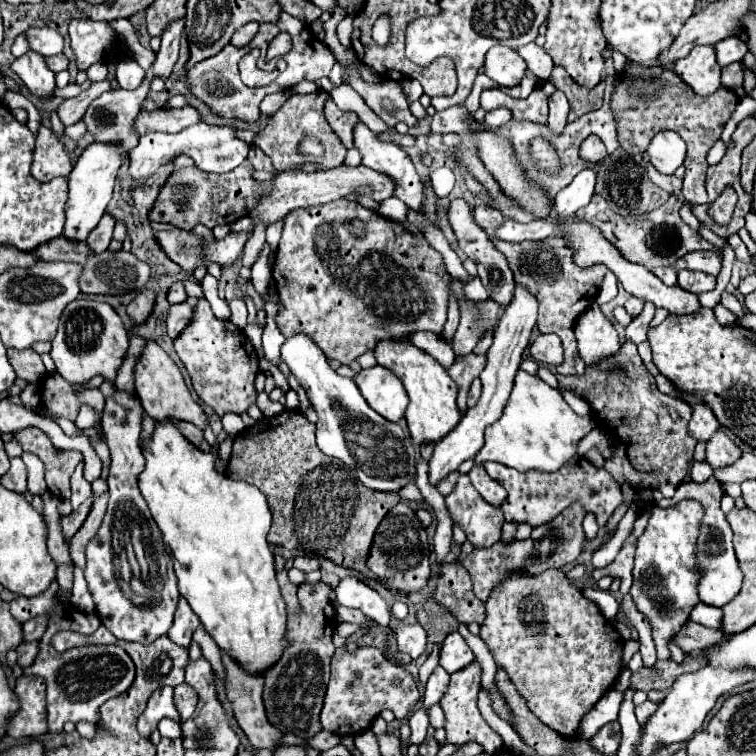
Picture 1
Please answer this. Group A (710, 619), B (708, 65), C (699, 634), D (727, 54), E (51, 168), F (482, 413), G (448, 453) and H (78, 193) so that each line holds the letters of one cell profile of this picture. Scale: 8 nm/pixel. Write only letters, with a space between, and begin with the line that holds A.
A
B
C
D
E
F G
H

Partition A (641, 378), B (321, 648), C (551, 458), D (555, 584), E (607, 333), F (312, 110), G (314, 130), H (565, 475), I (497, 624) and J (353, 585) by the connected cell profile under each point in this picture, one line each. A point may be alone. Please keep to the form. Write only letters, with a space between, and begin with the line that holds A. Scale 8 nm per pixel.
A
B
C
D I
E
F G
H
J

